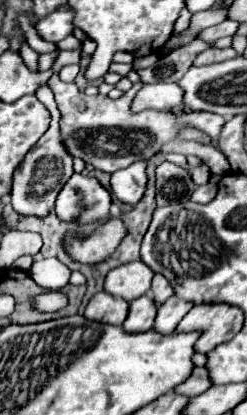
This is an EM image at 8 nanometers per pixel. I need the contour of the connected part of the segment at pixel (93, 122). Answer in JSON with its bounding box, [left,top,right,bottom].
[47,46,225,174]

